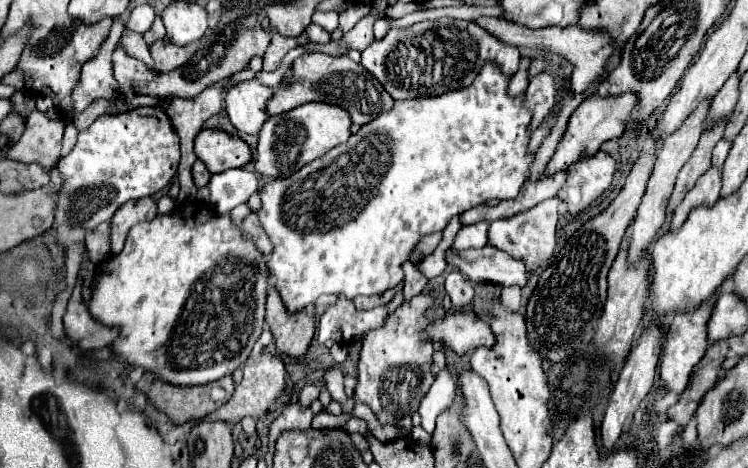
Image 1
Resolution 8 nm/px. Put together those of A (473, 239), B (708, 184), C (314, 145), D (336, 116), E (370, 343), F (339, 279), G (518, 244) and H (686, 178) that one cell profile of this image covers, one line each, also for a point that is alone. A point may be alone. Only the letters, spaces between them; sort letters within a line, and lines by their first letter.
A
B
C D
E
F
G
H

